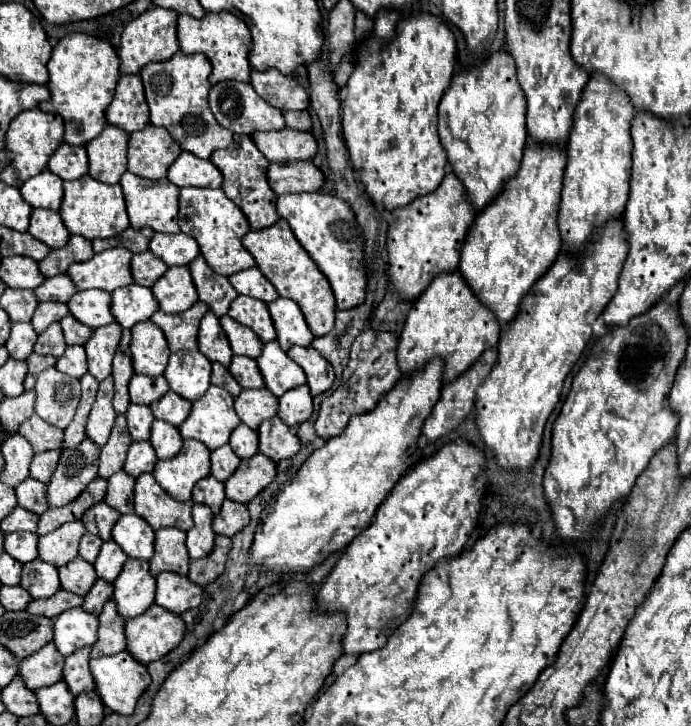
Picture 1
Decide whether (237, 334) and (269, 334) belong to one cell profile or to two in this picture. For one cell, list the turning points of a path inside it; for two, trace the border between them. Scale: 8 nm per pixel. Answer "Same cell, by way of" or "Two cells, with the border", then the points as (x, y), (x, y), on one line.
Two cells, with the border (228, 313), (228, 316), (231, 316), (236, 322), (251, 328), (263, 343)

